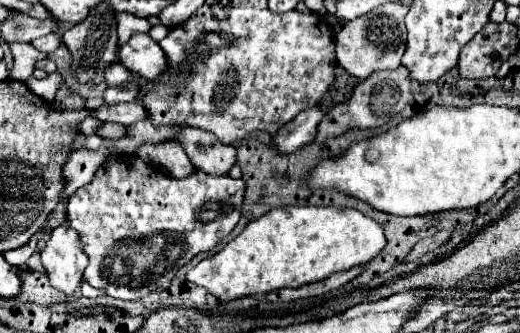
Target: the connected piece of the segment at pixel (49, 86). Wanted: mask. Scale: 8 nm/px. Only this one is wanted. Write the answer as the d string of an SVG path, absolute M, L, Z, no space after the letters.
M53 73L53 75L47 75L45 79L33 79L31 91L45 101L53 101L53 97L59 89L59 83L63 83L63 77L59 73Z

